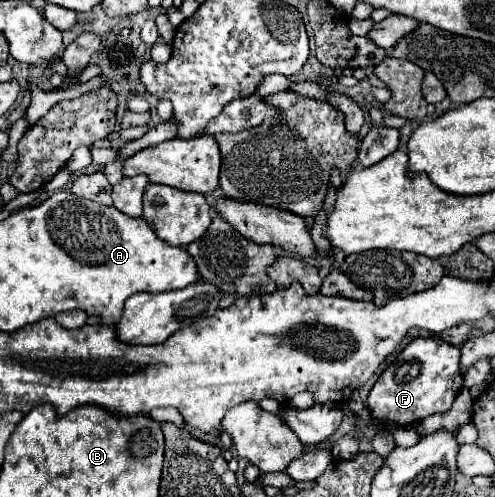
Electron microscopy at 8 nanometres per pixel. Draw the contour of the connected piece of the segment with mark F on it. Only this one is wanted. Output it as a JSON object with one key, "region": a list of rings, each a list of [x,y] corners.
{"region":[[[441,337],[413,339],[373,385],[367,399],[371,413],[385,423],[405,427],[415,425],[433,413],[449,411],[463,385],[463,379],[459,375],[461,347],[463,345],[449,345],[447,341],[441,341]]]}

